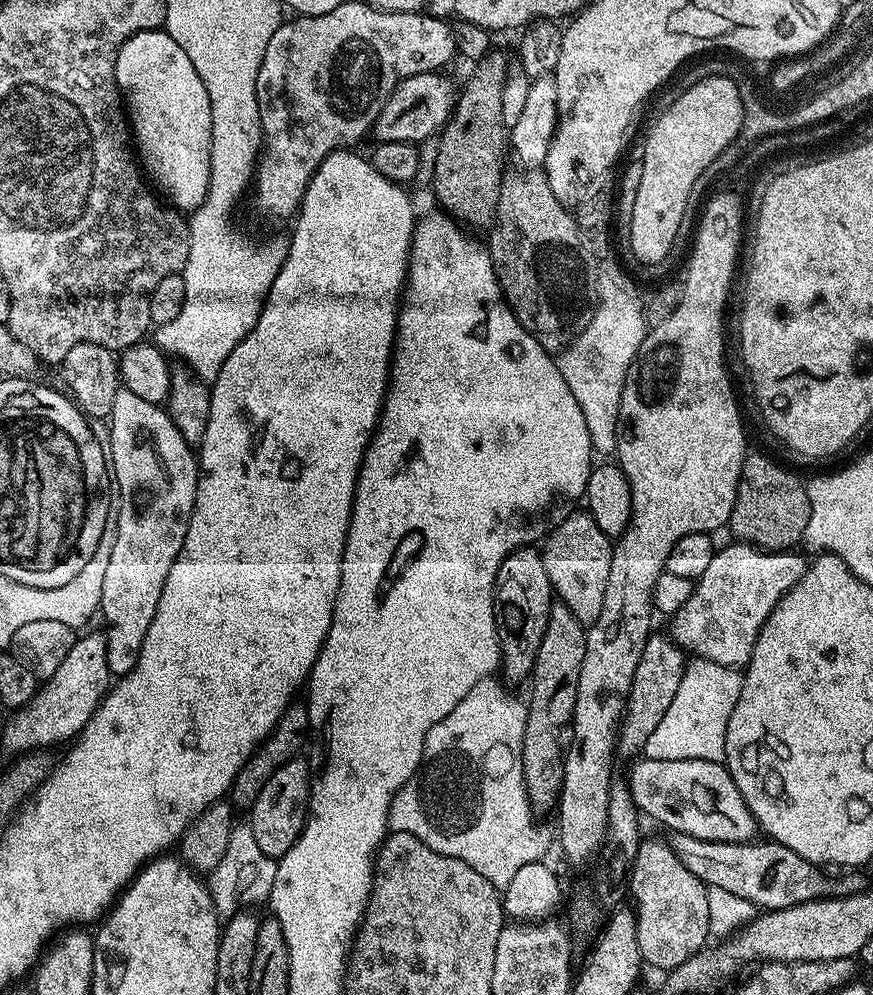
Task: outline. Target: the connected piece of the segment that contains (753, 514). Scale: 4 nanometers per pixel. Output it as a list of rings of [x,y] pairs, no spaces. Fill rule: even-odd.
[[[756,450],[744,457],[738,494],[727,527],[737,541],[752,544],[765,552],[786,552],[804,539],[806,522],[810,522],[810,498],[805,481],[799,480],[788,468]]]

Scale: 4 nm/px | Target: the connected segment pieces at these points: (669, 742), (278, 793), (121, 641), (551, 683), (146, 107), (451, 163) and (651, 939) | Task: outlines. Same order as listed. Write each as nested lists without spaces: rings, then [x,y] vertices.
[[[689,659],[682,686],[678,686],[678,694],[674,694],[674,702],[670,702],[670,710],[666,710],[666,718],[662,718],[658,730],[650,734],[644,752],[657,760],[720,760],[726,750],[726,726],[730,726],[730,714],[734,714],[738,694],[742,694],[743,681],[739,668]]]
[[[297,758],[286,762],[286,766],[278,766],[278,770],[274,770],[274,774],[270,778],[270,782],[266,782],[266,786],[262,786],[262,794],[258,794],[258,798],[252,803],[250,815],[252,815],[252,840],[256,843],[255,851],[265,858],[279,858],[286,854],[286,850],[290,850],[290,846],[294,846],[294,842],[302,834],[304,829],[304,817],[308,815],[308,791],[312,789],[310,779],[310,767],[304,761],[304,758]]]
[[[123,386],[114,394],[114,410],[106,427],[106,452],[110,457],[115,491],[116,488],[120,491],[120,509],[114,512],[116,537],[110,550],[110,563],[106,565],[99,615],[104,616],[108,670],[113,677],[119,678],[130,674],[140,660],[146,630],[150,630],[150,622],[154,622],[158,598],[162,598],[162,586],[166,586],[166,574],[170,574],[170,566],[174,566],[186,538],[200,473],[197,453],[182,434],[178,434],[178,428],[167,411],[159,404],[151,404],[130,394],[130,390]]]
[[[556,602],[553,603],[548,621],[546,622],[546,634],[542,634],[542,646],[538,646],[538,654],[536,661],[532,667],[532,675],[530,677],[530,685],[532,684],[532,701],[527,701],[526,707],[528,710],[528,717],[526,718],[526,730],[524,731],[524,741],[522,742],[522,774],[524,775],[524,785],[528,791],[528,802],[533,809],[540,810],[540,808],[548,808],[548,810],[555,809],[560,799],[560,787],[562,786],[562,774],[564,773],[564,754],[565,749],[562,747],[562,740],[560,744],[560,735],[565,735],[566,729],[572,722],[572,711],[576,705],[576,691],[578,690],[578,678],[580,677],[580,667],[582,666],[582,658],[586,658],[586,638],[588,637],[585,625],[578,622],[578,618],[574,618],[574,614],[565,604]]]
[[[167,30],[134,34],[118,50],[118,58],[116,59],[116,84],[120,88],[123,103],[126,105],[128,123],[131,131],[134,133],[134,148],[138,153],[139,163],[142,165],[147,179],[163,193],[167,203],[171,207],[185,214],[195,212],[198,206],[204,204],[204,199],[210,186],[210,134],[212,133],[212,115],[210,114],[210,94],[206,94],[206,86],[202,86],[202,78],[198,78],[198,70],[194,70],[194,65],[190,63],[190,57],[187,56],[186,50],[182,50],[182,46],[178,46],[178,42],[174,42],[174,38],[170,38]]]
[[[488,51],[471,65],[472,73],[465,78],[464,89],[459,89],[452,115],[439,133],[430,181],[430,187],[436,191],[436,200],[440,203],[437,205],[469,229],[487,229],[495,221],[500,186],[506,175],[506,129],[501,101],[510,60],[496,51]]]
[[[641,839],[626,876],[627,884],[636,914],[638,950],[645,965],[661,968],[661,973],[667,974],[709,943],[710,910],[706,903],[709,887],[682,866],[667,839]]]

